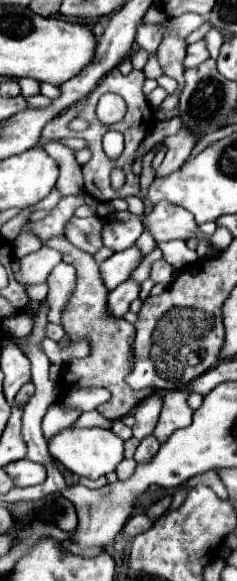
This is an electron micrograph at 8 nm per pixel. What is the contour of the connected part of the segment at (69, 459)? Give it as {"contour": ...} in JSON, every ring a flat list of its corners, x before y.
{"contour":[[66,428,48,442,48,450,52,458,58,460,66,470,90,480,98,480,100,476,114,472,116,466,122,462,124,440,106,428]]}

